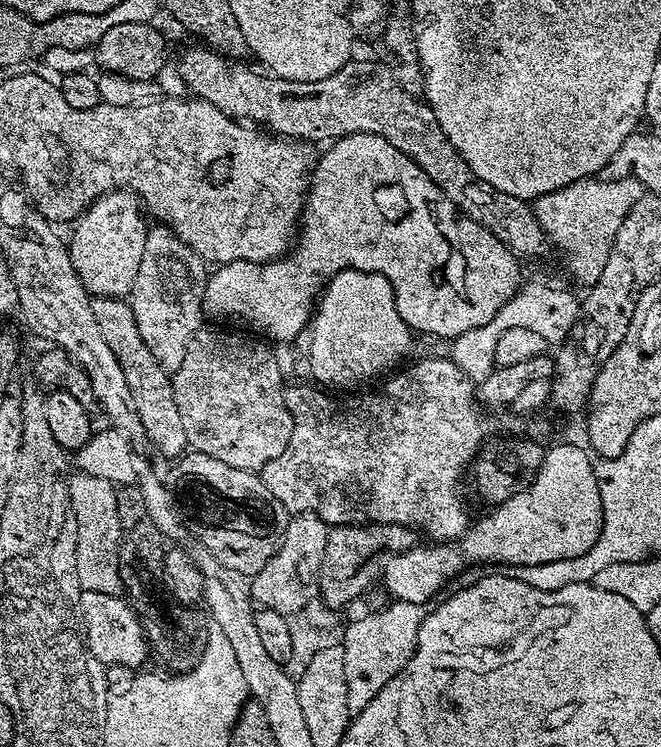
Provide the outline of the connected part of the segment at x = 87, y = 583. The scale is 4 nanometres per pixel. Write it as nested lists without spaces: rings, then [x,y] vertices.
[[[76,474],[76,477],[68,480],[68,494],[72,497],[72,512],[76,515],[78,526],[76,569],[81,589],[98,594],[121,595],[118,574],[120,523],[116,513],[117,489],[108,480]]]

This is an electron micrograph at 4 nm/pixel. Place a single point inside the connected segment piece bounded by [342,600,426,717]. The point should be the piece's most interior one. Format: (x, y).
(376, 648)

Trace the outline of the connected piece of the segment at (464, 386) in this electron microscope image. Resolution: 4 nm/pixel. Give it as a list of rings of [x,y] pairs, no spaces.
[[[450,358],[444,360],[420,360],[417,364],[409,366],[405,372],[400,372],[397,376],[389,375],[381,388],[376,388],[373,392],[364,392],[361,396],[356,394],[344,394],[339,400],[339,395],[325,390],[320,386],[308,384],[296,384],[285,387],[284,401],[286,410],[290,410],[290,418],[294,418],[294,430],[290,434],[290,442],[278,458],[272,462],[266,462],[266,466],[261,468],[258,475],[266,490],[282,502],[282,506],[290,514],[297,512],[316,512],[324,519],[324,523],[329,526],[338,524],[401,524],[403,528],[412,530],[421,528],[428,535],[427,539],[432,542],[447,542],[456,540],[468,529],[470,515],[468,508],[464,505],[464,500],[460,497],[460,479],[465,479],[466,469],[471,465],[475,455],[480,451],[482,445],[493,435],[492,420],[487,411],[478,407],[477,397],[474,395],[474,384],[469,380],[464,372]]]

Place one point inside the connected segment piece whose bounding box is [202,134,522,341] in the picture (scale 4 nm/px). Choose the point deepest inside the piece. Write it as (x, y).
(369, 208)

